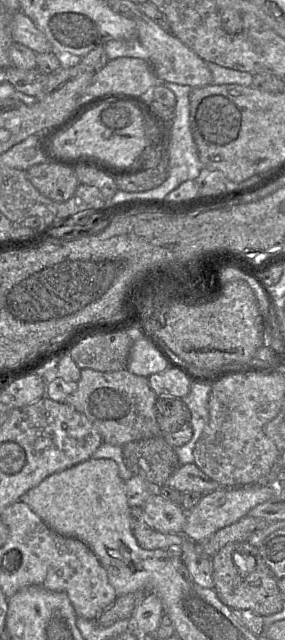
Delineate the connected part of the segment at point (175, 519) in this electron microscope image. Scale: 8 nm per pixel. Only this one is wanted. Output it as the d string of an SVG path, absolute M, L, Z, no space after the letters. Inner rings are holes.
M154 493L141 508L153 530L165 534L182 534L187 513L181 506Z

